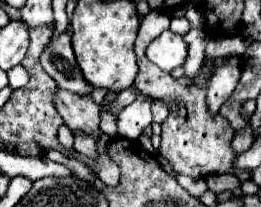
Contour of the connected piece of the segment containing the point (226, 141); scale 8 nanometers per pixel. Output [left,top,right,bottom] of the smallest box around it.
[136,57,236,179]

